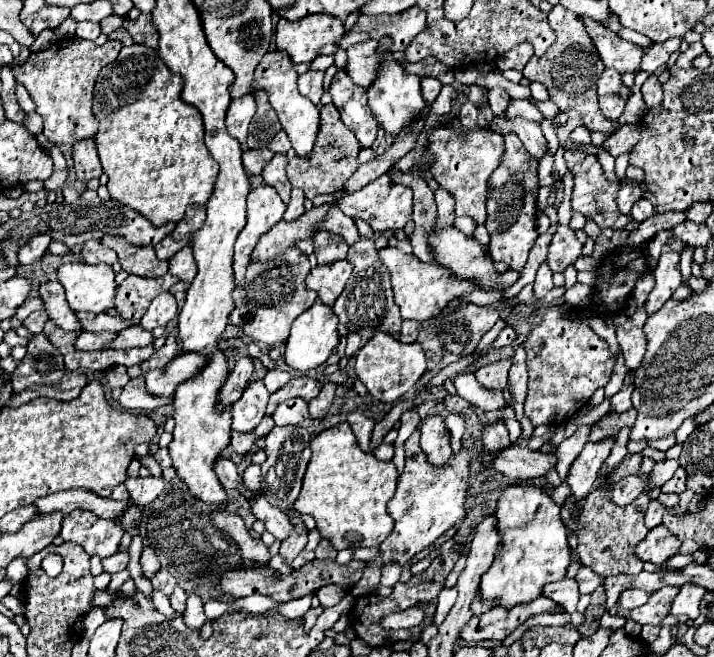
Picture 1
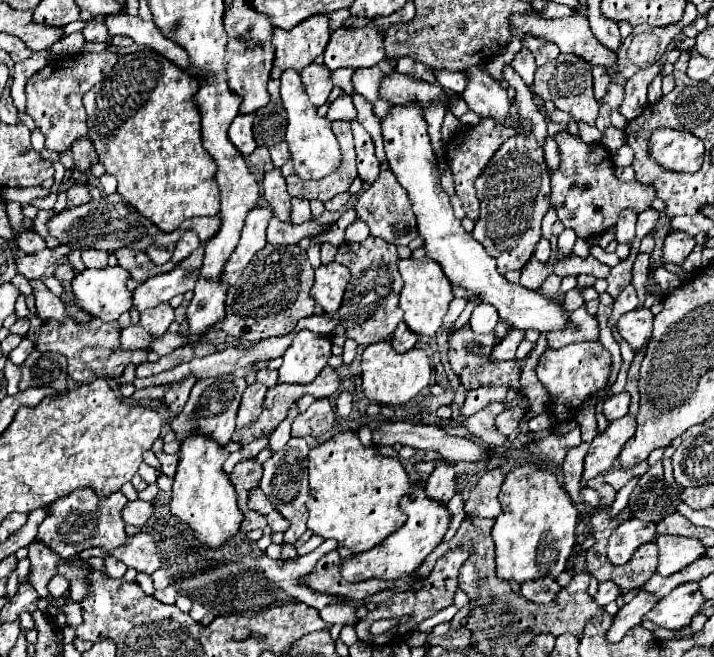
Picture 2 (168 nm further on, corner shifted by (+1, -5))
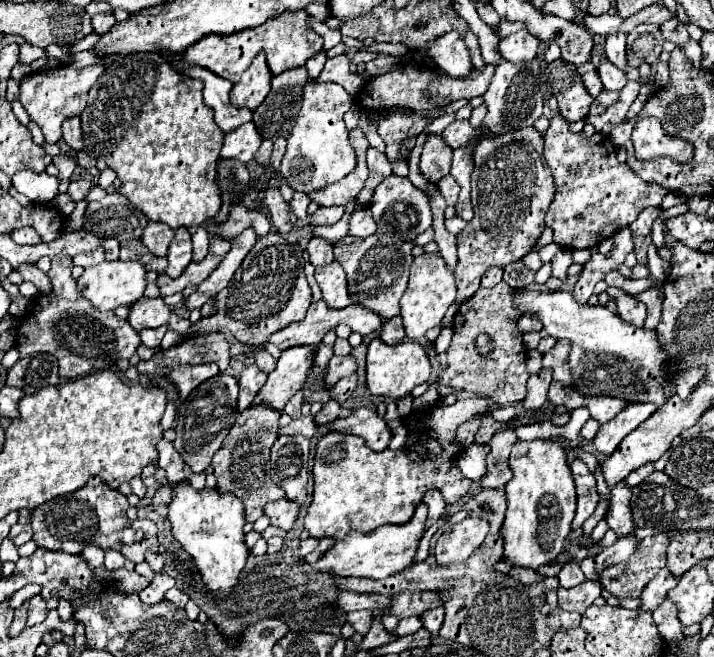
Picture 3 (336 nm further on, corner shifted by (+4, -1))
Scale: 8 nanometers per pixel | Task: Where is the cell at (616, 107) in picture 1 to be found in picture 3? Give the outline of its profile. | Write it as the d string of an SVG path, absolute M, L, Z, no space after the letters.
M602 61L598 67L598 77L600 81L604 83L604 89L610 89L610 91L620 91L624 85L626 85L626 75L624 71L620 71L616 65L612 65L610 61Z

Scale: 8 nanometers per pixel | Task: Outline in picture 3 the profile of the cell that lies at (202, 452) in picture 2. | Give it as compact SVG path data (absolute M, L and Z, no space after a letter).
M178 483L174 501L168 507L168 519L172 523L172 535L182 549L192 557L198 573L206 583L206 591L214 599L226 599L232 587L238 583L246 559L250 555L244 543L244 505L234 495L220 495L216 489L196 491L190 483Z

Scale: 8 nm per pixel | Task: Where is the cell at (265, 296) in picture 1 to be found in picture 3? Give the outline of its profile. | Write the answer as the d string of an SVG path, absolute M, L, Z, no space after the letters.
M270 231L266 237L260 237L232 277L232 283L216 295L218 313L212 317L202 317L190 333L200 335L230 331L240 343L262 347L272 333L306 317L306 309L312 303L312 293L304 275L304 263L306 259L292 233L280 235Z

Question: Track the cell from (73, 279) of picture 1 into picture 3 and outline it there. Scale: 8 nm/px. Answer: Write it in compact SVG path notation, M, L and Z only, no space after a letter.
M102 261L94 267L88 267L84 275L78 279L80 293L96 305L100 311L114 311L120 305L130 305L144 295L146 289L146 267L136 261Z

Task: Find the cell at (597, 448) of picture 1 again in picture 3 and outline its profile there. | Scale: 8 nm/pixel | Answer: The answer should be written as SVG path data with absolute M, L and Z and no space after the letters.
M630 403L612 421L608 421L606 425L600 427L596 439L592 441L594 447L604 455L612 455L614 449L618 447L618 443L628 433L632 433L642 421L646 421L656 409L658 407L654 403Z

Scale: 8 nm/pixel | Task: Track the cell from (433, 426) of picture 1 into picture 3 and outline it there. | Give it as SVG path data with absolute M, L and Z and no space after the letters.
M428 491L424 495L424 503L428 505L428 519L426 519L426 529L428 529L434 521L438 521L444 515L446 503L444 503L440 491Z

